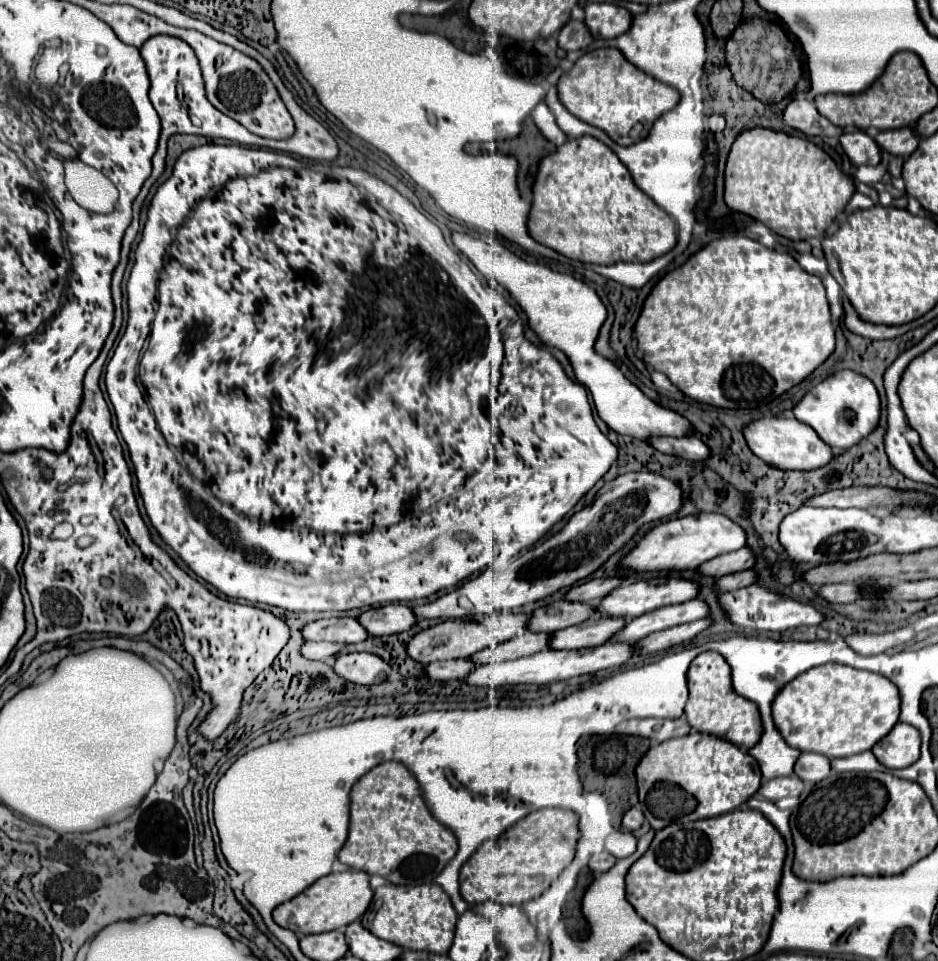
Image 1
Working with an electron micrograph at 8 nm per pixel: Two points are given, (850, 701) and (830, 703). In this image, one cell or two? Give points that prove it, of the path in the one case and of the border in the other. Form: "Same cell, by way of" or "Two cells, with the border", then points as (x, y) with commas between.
Same cell, by way of (841, 706)

